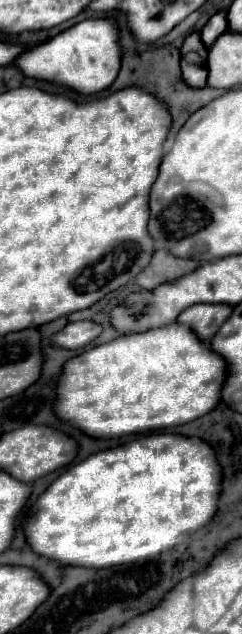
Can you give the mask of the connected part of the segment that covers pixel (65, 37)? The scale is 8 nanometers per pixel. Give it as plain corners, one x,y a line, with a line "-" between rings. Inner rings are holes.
85,19
67,31
59,33
51,41
23,53
17,59
21,71
29,77
55,81
67,85
79,93
99,93
107,89
121,67
121,45
119,45
119,29
115,19

